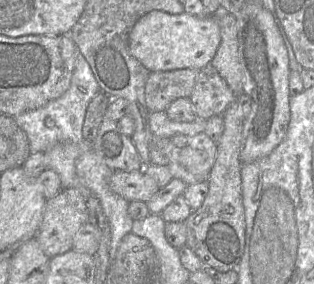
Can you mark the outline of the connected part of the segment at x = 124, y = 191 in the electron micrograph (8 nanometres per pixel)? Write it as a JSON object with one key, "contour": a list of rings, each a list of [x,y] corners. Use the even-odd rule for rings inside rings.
{"contour":[[[143,170],[116,171],[110,178],[110,188],[127,201],[148,202],[160,189],[157,183]]]}

